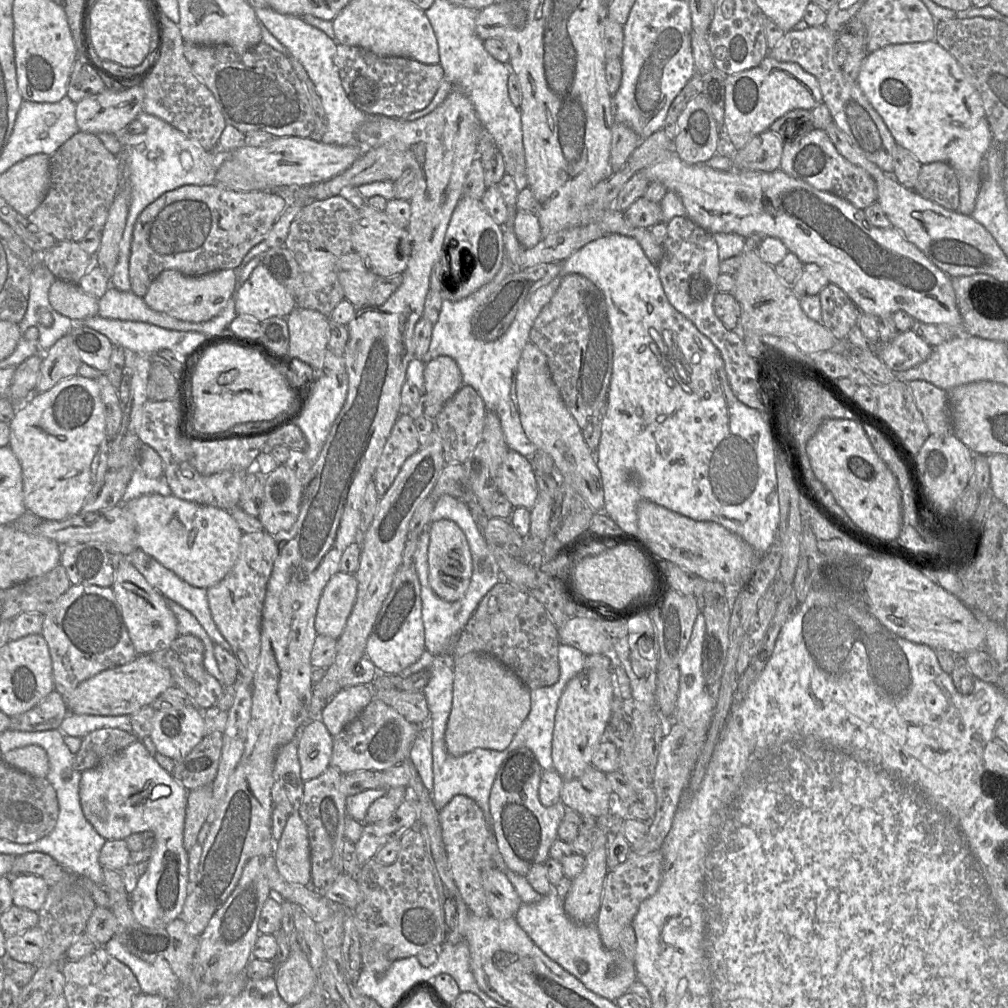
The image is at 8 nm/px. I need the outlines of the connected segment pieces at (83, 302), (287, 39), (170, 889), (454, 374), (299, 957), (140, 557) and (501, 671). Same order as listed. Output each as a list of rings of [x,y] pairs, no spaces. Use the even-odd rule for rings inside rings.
[[[56,279],[51,285],[48,299],[52,308],[74,322],[98,315],[98,301],[84,292],[77,283]]]
[[[254,9],[257,18],[267,30],[297,59],[304,67],[313,82],[327,118],[327,128],[322,142],[331,145],[357,145],[356,134],[369,115],[356,108],[348,99],[340,81],[338,70],[334,64],[337,42],[329,38],[323,31],[307,24],[301,17],[283,15],[273,9]]]
[[[136,740],[126,748],[109,756],[97,766],[81,772],[79,783],[80,804],[85,818],[96,832],[107,840],[124,840],[133,833],[151,832],[155,848],[144,874],[138,879],[129,901],[136,921],[145,927],[164,926],[182,912],[188,895],[188,852],[183,846],[183,830],[188,790],[172,774],[163,769]]]
[[[439,356],[424,367],[424,394],[446,403],[462,387],[460,369],[449,356]]]
[[[302,950],[290,951],[288,958],[277,965],[274,977],[279,995],[289,1006],[300,1002],[316,983],[316,974]]]
[[[140,549],[124,556],[167,601],[176,602],[188,610],[198,620],[214,644],[231,651],[231,646],[212,619],[205,588],[188,584]]]
[[[469,652],[454,659],[452,705],[445,730],[447,752],[459,757],[477,748],[504,750],[530,711],[530,689],[492,655]]]

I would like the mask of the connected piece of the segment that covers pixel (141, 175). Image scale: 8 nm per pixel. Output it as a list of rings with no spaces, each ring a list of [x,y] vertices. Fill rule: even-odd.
[[[141,112],[136,119],[144,125],[144,132],[129,134],[127,131],[123,131],[122,134],[117,134],[122,143],[122,151],[119,154],[120,160],[124,161],[129,167],[131,201],[119,244],[118,260],[109,281],[112,287],[124,292],[131,291],[129,257],[134,226],[141,212],[162,194],[181,186],[215,184],[215,175],[220,159],[229,157],[231,152],[245,145],[245,134],[228,124],[219,138],[216,149],[207,151],[197,140],[190,139],[171,124],[154,115]],[[183,152],[189,153],[193,161],[192,167],[188,170],[182,167],[181,154]]]

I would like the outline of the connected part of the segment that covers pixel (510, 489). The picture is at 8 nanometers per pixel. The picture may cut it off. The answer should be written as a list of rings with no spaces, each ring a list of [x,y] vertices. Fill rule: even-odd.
[[[508,450],[497,470],[496,485],[514,508],[532,509],[539,489],[531,459]]]

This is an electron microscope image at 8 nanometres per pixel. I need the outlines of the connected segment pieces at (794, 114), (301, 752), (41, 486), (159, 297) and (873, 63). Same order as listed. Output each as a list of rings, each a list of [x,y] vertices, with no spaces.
[[[794,109],[777,119],[769,128],[778,134],[785,144],[800,140],[814,130],[811,110]]]
[[[319,718],[306,722],[297,736],[300,775],[303,781],[322,774],[329,766],[333,736]]]
[[[77,374],[57,383],[44,393],[34,393],[21,406],[16,407],[16,414],[9,428],[8,446],[21,465],[27,513],[52,521],[65,520],[80,513],[86,498],[108,471],[105,408],[96,380]]]
[[[234,269],[218,270],[201,276],[188,276],[177,270],[165,270],[153,281],[143,297],[146,305],[160,313],[174,318],[203,322],[220,313],[232,297],[236,285]]]
[[[934,40],[887,45],[868,54],[857,82],[898,145],[909,150],[922,165],[943,161],[953,167],[959,182],[958,212],[971,216],[981,185],[982,161],[994,139],[982,98],[956,59]]]

